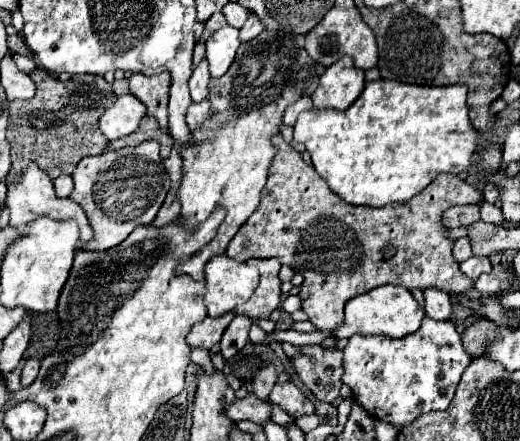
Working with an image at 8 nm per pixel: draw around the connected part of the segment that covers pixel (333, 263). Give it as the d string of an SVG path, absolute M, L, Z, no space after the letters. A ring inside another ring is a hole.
M275 134L271 138L271 144L275 144L277 154L269 168L261 204L239 228L239 232L231 238L225 254L239 262L245 262L251 258L277 258L281 264L287 264L295 272L303 274L305 284L301 284L301 290L299 290L303 310L297 310L291 314L295 322L307 320L309 316L309 320L319 332L333 332L339 324L343 324L343 306L347 300L351 300L351 296L369 292L383 284L403 286L407 290L437 288L447 292L449 296L465 294L469 288L473 288L473 280L463 276L463 272L459 270L459 262L453 258L455 238L447 236L447 228L443 226L441 218L443 218L443 212L451 206L481 204L483 194L475 186L467 184L459 176L437 176L435 184L429 184L427 190L419 192L419 196L411 198L407 204L391 204L387 208L351 206L351 204L345 204L337 194L329 190L329 186L315 172L315 168L305 164L301 154L293 150L281 138L281 134ZM387 246L395 248L395 254L391 258L383 256Z

